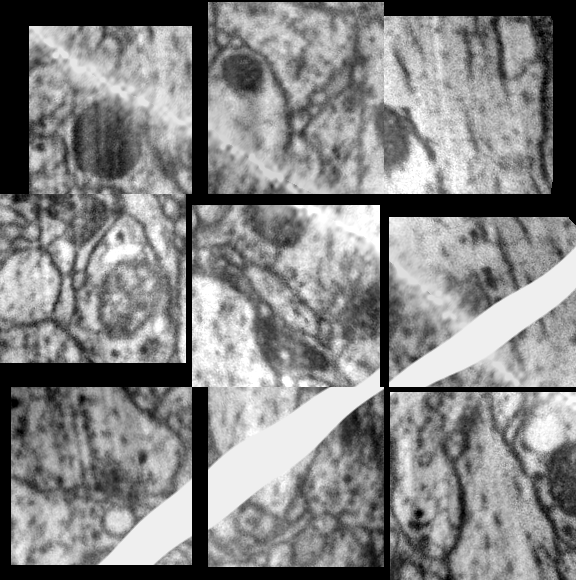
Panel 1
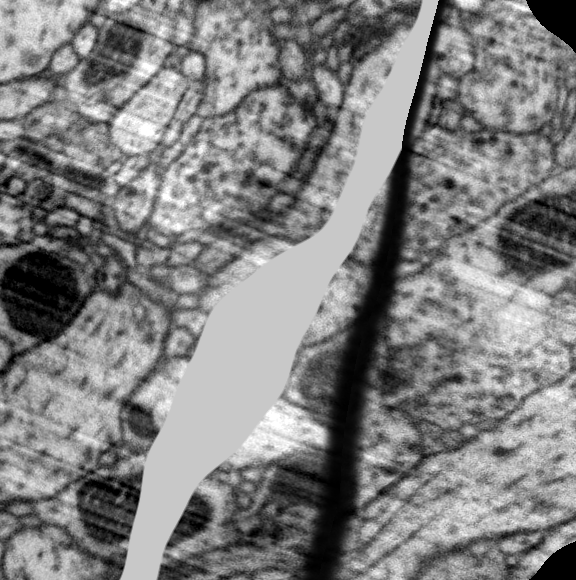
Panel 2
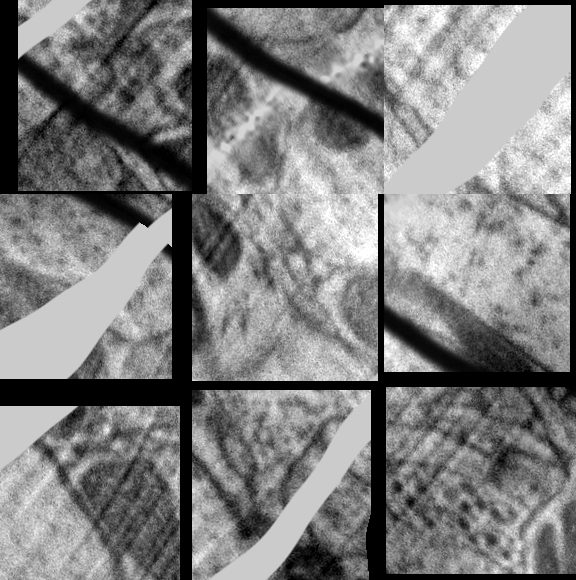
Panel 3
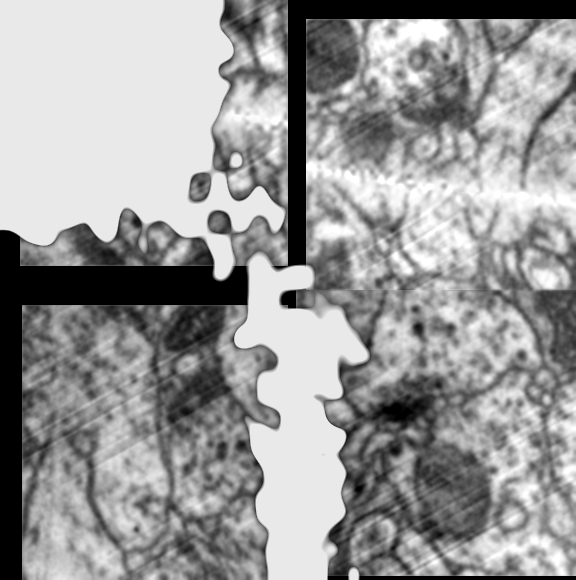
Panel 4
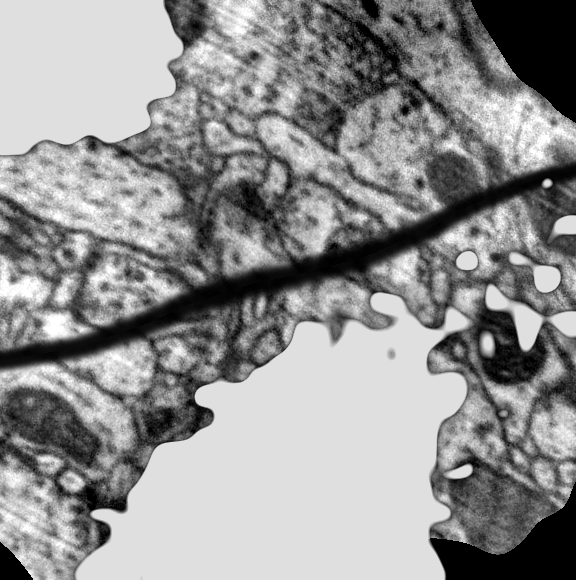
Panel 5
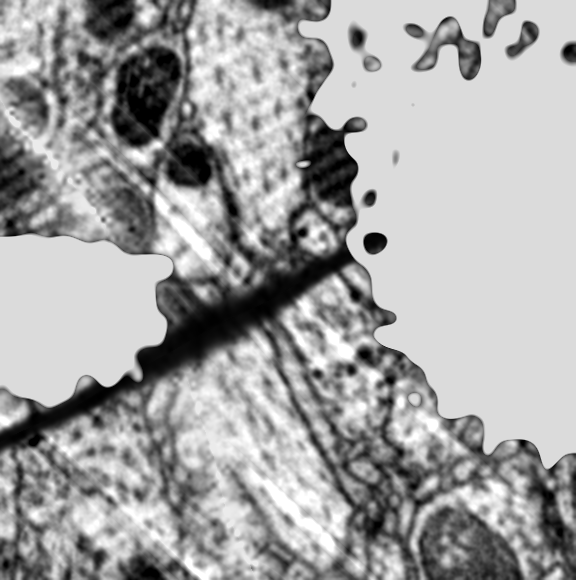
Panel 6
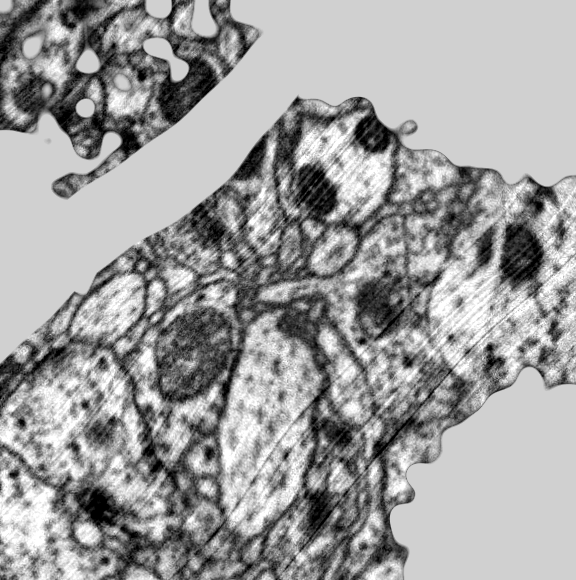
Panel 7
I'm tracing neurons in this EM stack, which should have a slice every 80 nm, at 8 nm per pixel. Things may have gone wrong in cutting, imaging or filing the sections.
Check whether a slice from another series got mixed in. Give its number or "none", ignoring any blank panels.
3

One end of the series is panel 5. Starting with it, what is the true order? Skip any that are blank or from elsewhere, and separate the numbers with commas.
5, 2, 6, 4, 1, 7

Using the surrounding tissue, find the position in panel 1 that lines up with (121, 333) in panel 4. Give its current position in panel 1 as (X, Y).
(372, 339)

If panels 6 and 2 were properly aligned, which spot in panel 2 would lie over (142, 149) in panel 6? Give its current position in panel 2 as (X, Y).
(214, 491)

